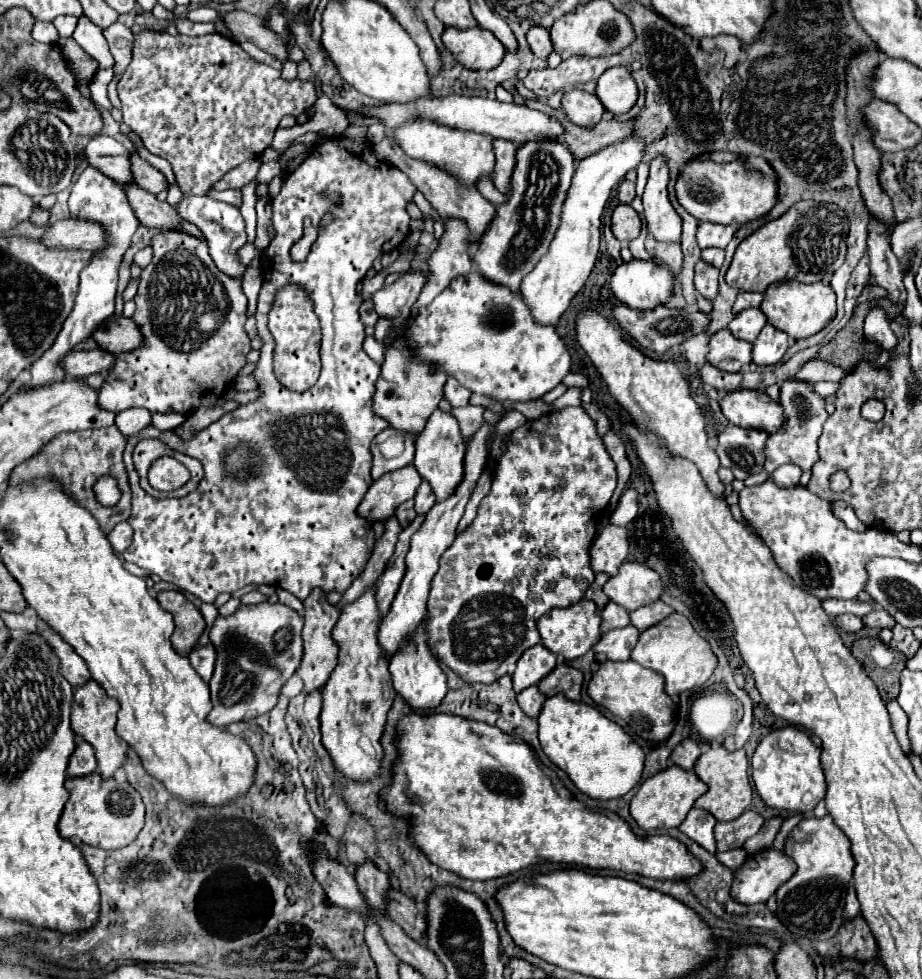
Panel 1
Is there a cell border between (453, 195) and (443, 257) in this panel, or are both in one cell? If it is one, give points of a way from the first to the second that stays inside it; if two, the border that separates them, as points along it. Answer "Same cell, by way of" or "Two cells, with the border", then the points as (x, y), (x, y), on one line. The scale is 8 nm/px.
Two cells, with the border (436, 242), (440, 241), (441, 235), (444, 235), (445, 225), (450, 220), (458, 219), (463, 220), (467, 224), (469, 230), (467, 241), (469, 245)

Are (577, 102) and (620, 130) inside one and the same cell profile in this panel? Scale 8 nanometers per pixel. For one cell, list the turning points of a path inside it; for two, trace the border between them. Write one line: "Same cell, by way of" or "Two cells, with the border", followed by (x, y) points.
Two cells, with the border (561, 109), (570, 122), (581, 127), (595, 127), (601, 120)

